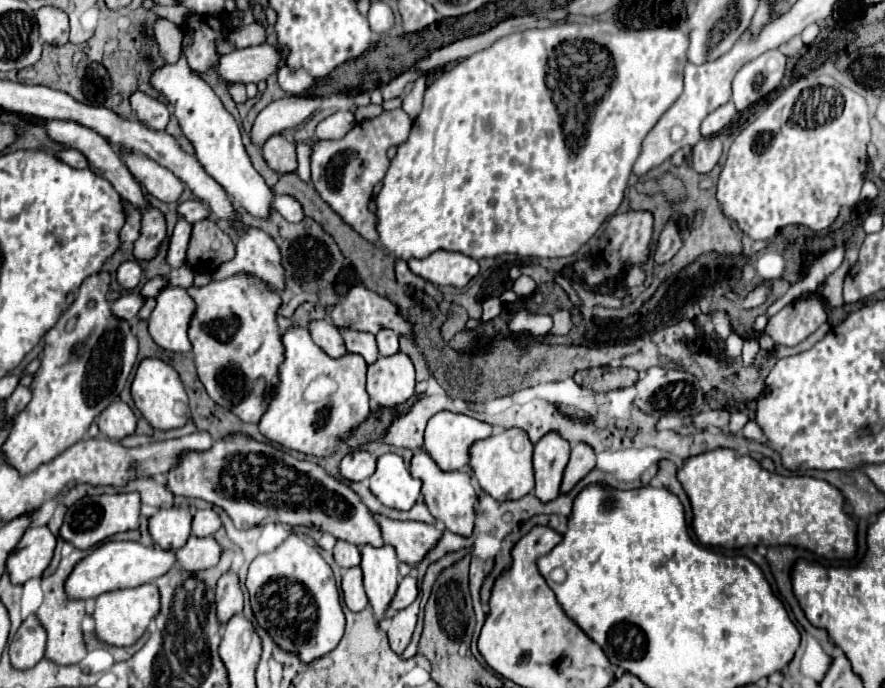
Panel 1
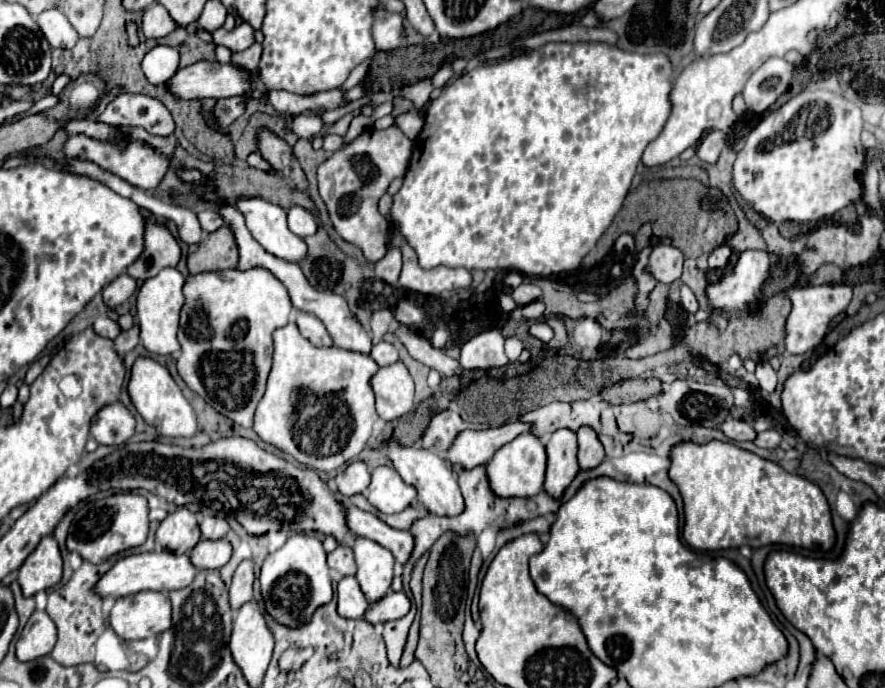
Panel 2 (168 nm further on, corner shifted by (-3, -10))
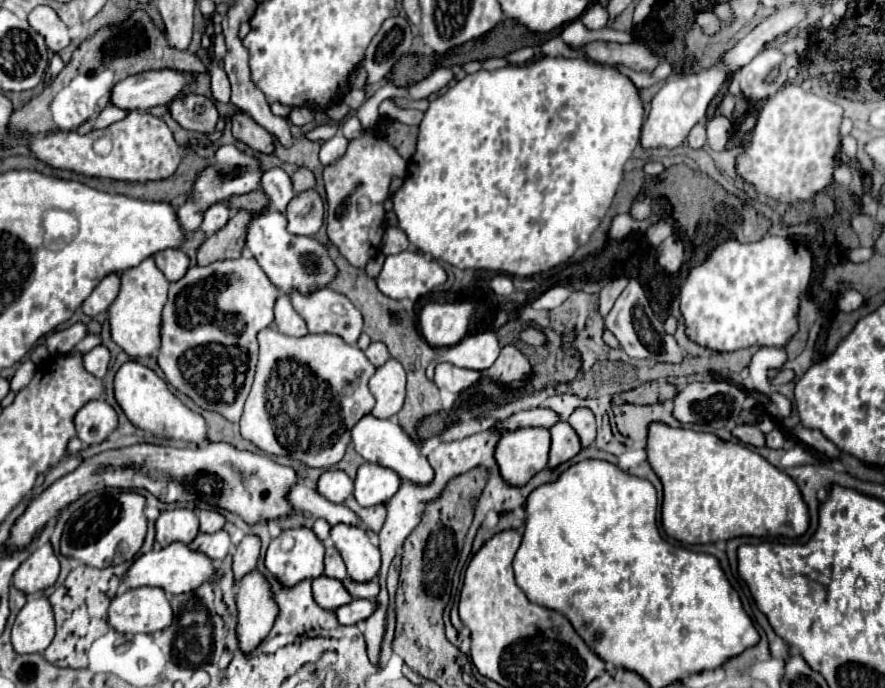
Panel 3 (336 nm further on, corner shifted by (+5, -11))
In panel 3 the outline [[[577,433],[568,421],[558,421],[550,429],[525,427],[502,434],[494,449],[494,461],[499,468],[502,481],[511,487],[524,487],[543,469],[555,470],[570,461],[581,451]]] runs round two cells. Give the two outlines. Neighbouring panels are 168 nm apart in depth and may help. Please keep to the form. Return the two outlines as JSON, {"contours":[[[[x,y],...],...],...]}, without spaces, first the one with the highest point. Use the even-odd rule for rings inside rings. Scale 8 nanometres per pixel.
{"contours":[[[[558,421],[548,431],[551,443],[546,468],[555,470],[576,457],[582,447],[577,433],[568,421]]],[[[525,427],[502,434],[494,449],[494,461],[502,481],[524,487],[546,469],[551,437],[548,429]]]]}

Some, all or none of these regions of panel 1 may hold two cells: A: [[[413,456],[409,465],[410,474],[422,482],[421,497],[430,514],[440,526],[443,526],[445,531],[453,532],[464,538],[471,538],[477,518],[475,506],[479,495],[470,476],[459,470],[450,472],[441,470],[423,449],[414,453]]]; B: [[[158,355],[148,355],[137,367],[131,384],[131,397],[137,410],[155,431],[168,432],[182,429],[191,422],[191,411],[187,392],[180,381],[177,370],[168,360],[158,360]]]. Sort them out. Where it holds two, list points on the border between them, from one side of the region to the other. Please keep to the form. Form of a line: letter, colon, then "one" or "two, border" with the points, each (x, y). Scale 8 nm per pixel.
A: one
B: one

